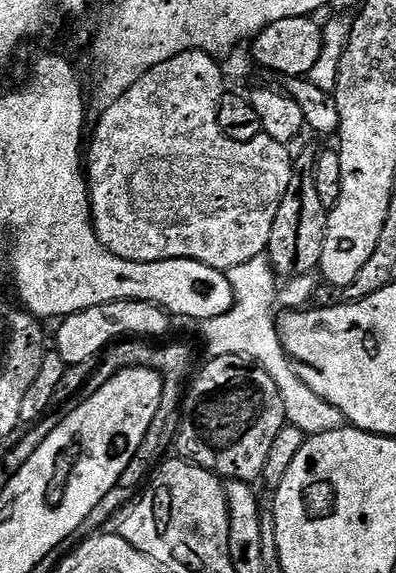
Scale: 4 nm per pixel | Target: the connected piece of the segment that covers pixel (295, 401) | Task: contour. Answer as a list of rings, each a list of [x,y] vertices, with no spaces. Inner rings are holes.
[[[263,255],[250,259],[247,263],[228,269],[226,274],[234,291],[234,305],[224,315],[201,324],[207,356],[211,358],[236,354],[261,365],[268,371],[268,375],[272,375],[280,391],[287,422],[305,435],[343,428],[347,424],[344,414],[332,407],[332,403],[320,399],[320,395],[316,395],[316,391],[312,391],[312,387],[300,379],[293,360],[279,339],[276,311],[272,309],[278,293],[278,277],[269,258]]]

